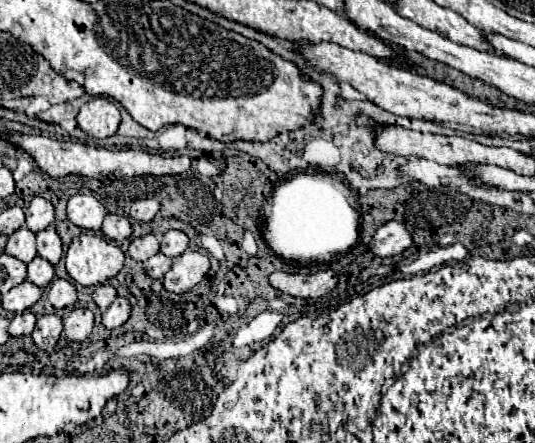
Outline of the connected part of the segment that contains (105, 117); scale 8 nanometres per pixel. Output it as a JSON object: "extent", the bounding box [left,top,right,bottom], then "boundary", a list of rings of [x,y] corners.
{"extent":[77,96,121,138],"boundary":[[[95,96],[89,102],[85,102],[77,114],[79,128],[95,138],[107,138],[113,136],[119,128],[121,114],[113,100],[105,96]]]}

